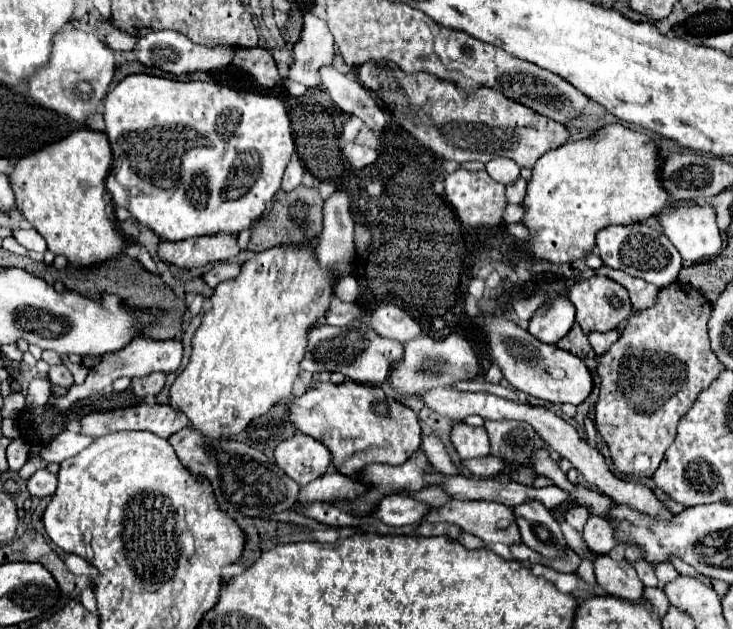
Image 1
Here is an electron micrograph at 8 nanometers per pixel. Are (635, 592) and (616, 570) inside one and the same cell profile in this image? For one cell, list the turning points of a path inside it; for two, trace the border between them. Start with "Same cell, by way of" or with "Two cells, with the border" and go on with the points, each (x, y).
Same cell, by way of (618, 587)

